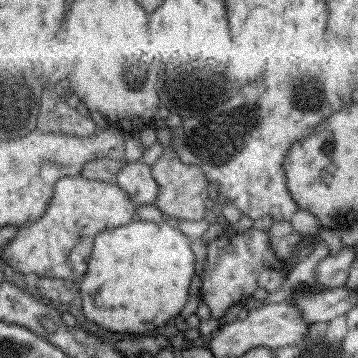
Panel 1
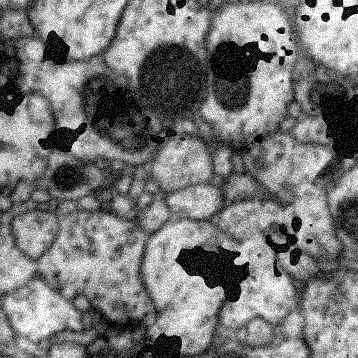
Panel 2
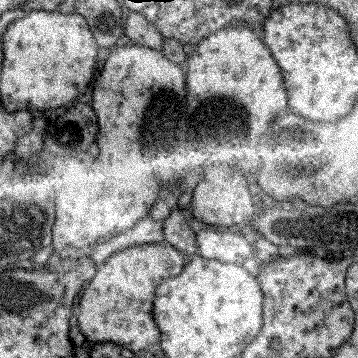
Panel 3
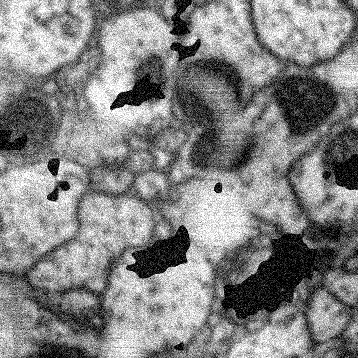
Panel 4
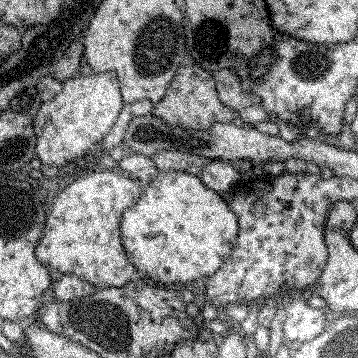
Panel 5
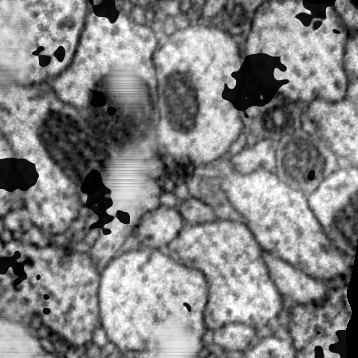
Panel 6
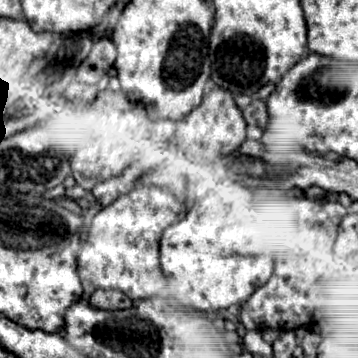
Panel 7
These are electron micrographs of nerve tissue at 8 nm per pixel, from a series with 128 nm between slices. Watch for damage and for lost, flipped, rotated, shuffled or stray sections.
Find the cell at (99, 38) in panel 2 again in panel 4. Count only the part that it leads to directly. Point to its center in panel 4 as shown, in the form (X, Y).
(297, 18)

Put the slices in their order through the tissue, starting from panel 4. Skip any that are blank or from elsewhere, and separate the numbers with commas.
4, 1, 6, 2, 3, 7, 5

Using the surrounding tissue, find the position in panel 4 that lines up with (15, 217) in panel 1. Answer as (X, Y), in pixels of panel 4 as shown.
(40, 237)

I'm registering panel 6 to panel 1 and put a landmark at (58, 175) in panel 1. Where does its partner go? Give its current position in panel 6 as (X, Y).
(249, 222)

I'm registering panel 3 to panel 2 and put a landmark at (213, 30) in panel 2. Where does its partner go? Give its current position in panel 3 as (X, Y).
(177, 77)

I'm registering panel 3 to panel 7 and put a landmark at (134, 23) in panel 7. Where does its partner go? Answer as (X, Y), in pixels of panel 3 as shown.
(113, 92)

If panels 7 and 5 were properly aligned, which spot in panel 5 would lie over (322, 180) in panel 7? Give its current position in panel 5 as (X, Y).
(297, 161)

